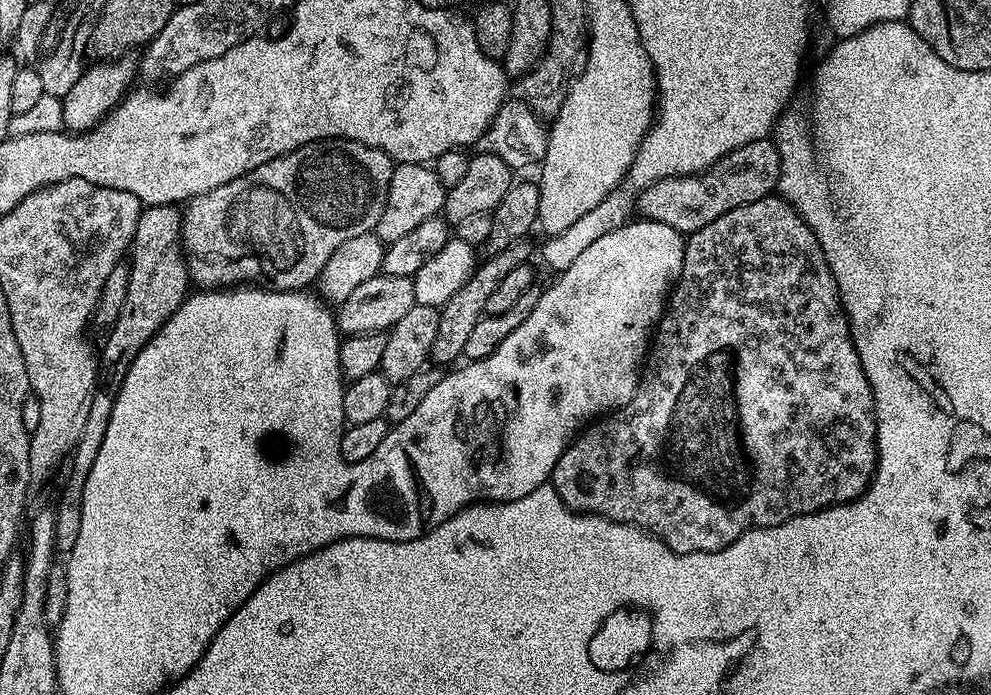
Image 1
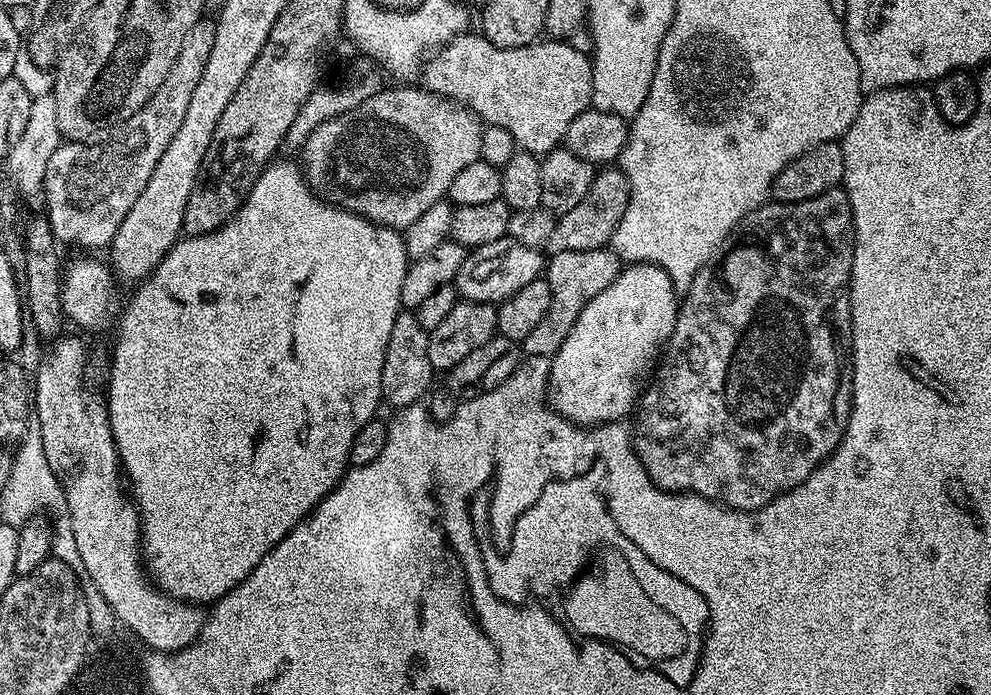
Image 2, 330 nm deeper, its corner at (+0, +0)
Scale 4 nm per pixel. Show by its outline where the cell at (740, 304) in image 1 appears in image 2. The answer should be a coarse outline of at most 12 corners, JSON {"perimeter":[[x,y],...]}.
{"perimeter":[[765,202],[694,274],[631,437],[779,501],[852,409],[852,207]]}

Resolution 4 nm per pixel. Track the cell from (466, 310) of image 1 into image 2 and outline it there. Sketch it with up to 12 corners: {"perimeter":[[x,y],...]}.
{"perimeter":[[619,166],[592,177],[586,198],[559,213],[549,253],[611,241],[630,202]]}

